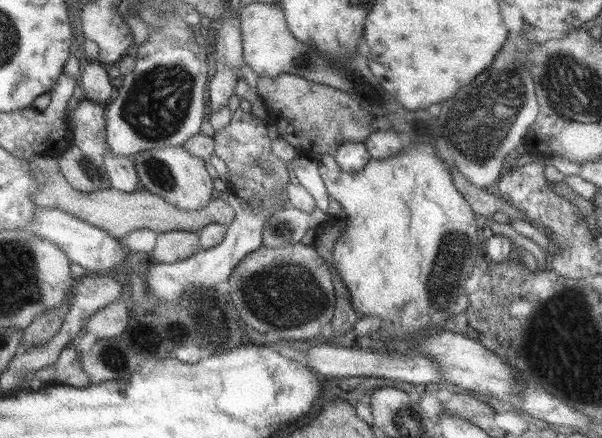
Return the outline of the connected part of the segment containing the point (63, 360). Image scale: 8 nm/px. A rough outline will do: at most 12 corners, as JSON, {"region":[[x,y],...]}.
{"region":[[71,343],[34,372],[42,386],[87,387],[79,353]]}

